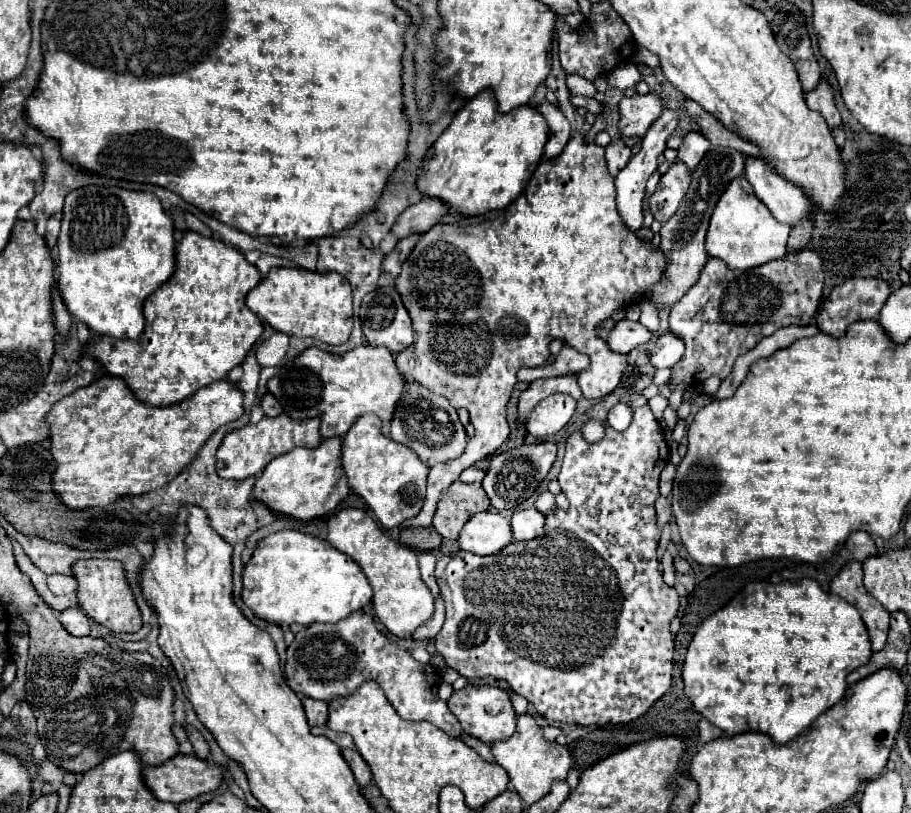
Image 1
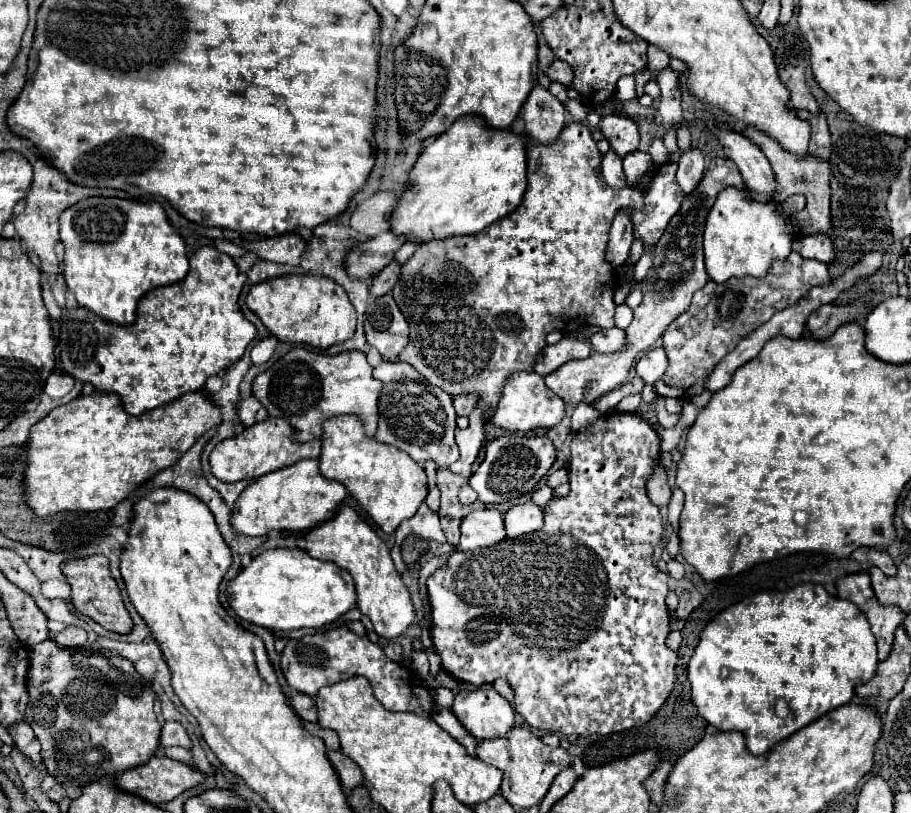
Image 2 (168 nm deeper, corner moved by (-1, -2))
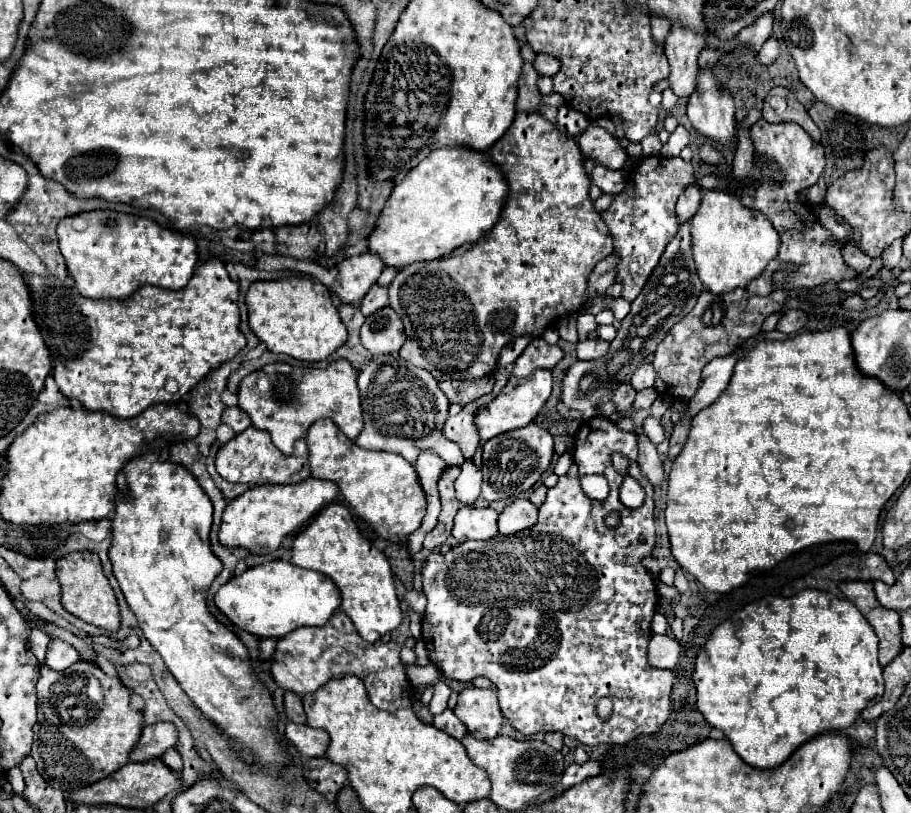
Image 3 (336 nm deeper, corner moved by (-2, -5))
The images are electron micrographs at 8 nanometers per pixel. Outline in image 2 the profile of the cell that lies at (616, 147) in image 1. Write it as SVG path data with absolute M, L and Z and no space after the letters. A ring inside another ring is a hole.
M610 150L604 156L600 170L602 170L602 176L610 188L624 188L626 186L626 178L624 178L624 170L622 170L622 158L616 152Z

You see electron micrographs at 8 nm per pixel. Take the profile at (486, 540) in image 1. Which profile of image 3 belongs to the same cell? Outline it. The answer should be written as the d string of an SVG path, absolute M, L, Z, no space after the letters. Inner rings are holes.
M461 507L455 515L455 527L453 537L459 543L465 541L489 541L493 539L497 531L497 517L499 513L491 507Z

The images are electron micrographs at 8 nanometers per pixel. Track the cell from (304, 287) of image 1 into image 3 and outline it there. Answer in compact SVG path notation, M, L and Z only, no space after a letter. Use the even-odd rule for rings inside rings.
M311 279L255 281L245 297L249 325L271 353L287 353L301 361L323 361L347 341L347 327L333 305L331 291Z

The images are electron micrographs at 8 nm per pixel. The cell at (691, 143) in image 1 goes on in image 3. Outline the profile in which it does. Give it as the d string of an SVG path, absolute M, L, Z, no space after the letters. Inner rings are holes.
M691 183L685 187L685 191L681 193L679 201L677 201L677 217L679 223L685 223L691 219L691 215L697 211L701 203L701 187L697 183Z

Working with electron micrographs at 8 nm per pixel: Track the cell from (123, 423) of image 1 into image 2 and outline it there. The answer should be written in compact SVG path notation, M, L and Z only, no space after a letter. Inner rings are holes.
M204 392L184 394L182 398L148 410L140 416L124 412L116 394L90 394L54 408L46 418L30 428L26 442L28 468L24 472L24 500L36 516L52 516L58 512L96 512L112 510L120 500L128 498L132 490L148 482L162 468L172 466L206 430L220 424L220 408L214 406Z

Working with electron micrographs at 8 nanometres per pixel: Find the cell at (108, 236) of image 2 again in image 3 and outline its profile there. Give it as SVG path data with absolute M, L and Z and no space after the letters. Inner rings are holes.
M109 209L85 211L61 219L57 237L67 271L75 279L79 293L87 299L125 301L143 285L181 289L191 279L197 263L197 245L191 235L165 229L147 217Z

